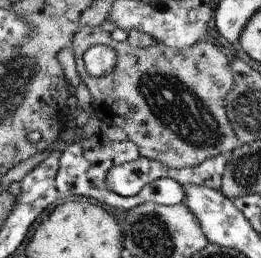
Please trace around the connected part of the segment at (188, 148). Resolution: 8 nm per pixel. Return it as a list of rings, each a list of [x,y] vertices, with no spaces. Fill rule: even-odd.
[[[81,27],[76,36],[74,37],[74,56],[76,61],[77,72],[84,84],[88,87],[88,90],[92,94],[95,116],[98,119],[102,119],[104,125],[118,125],[126,134],[128,135],[129,140],[132,140],[136,146],[138,146],[139,154],[150,160],[156,160],[156,162],[162,162],[164,166],[168,166],[168,168],[192,168],[192,166],[198,166],[202,164],[208,158],[214,158],[214,156],[220,156],[220,154],[228,156],[236,147],[240,145],[238,137],[234,132],[232,126],[230,126],[230,120],[227,118],[227,112],[225,109],[226,106],[226,97],[230,94],[230,90],[234,88],[234,74],[232,72],[232,68],[228,61],[228,56],[222,52],[221,46],[214,44],[214,42],[210,42],[208,37],[205,37],[203,40],[196,42],[196,44],[192,44],[190,48],[184,48],[184,50],[176,50],[176,48],[170,48],[170,46],[166,46],[165,44],[158,43],[157,45],[150,47],[135,47],[130,44],[121,43],[114,40],[111,36],[111,33],[104,31],[102,28],[94,28],[94,27]],[[102,43],[106,46],[110,46],[112,50],[116,52],[116,66],[114,66],[114,70],[110,72],[110,74],[104,74],[104,76],[99,76],[96,78],[94,75],[91,75],[89,71],[86,70],[86,65],[83,59],[83,54],[91,47],[92,44]]]

